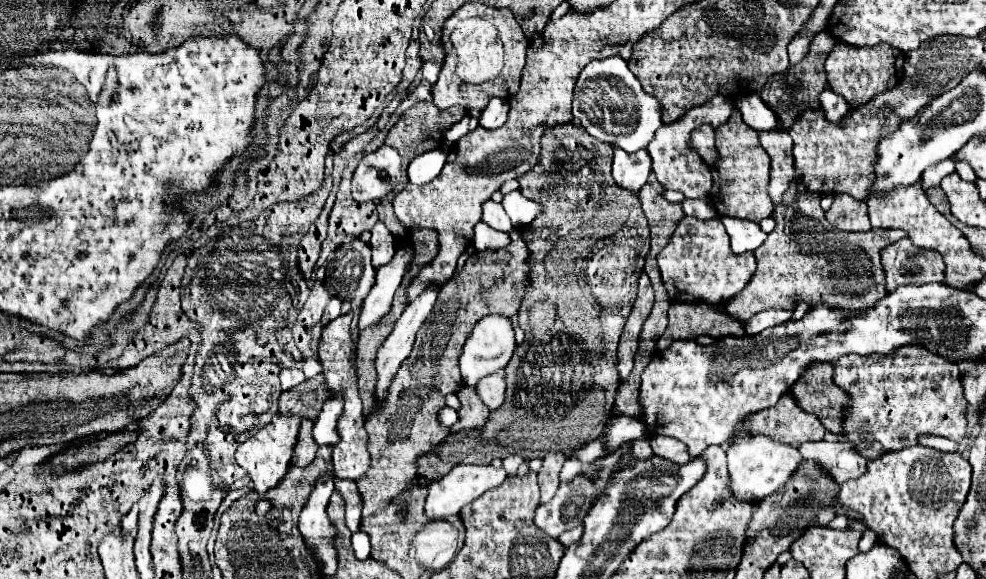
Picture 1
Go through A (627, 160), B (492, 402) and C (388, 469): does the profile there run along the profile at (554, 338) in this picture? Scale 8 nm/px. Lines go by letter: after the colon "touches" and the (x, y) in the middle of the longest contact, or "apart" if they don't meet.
A: touches (613, 178)
B: touches (505, 391)
C: touches (529, 267)

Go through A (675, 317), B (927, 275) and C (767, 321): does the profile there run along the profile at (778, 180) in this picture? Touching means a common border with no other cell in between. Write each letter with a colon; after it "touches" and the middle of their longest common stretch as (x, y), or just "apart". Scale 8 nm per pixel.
A: touches (732, 317)
B: touches (883, 269)
C: touches (768, 309)

